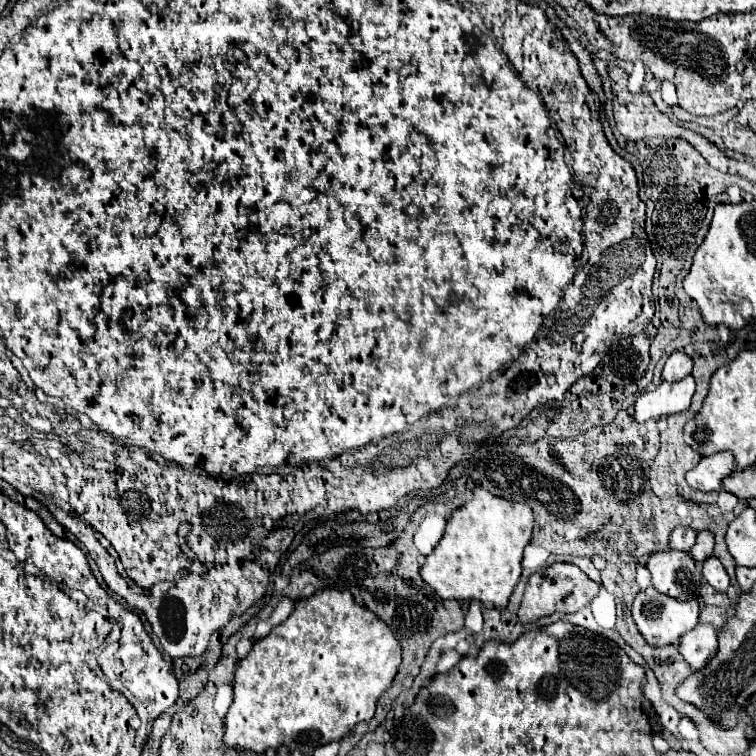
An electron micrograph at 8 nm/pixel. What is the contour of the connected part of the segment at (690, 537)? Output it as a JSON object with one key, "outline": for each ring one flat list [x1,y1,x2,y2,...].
{"outline":[[676,527,670,535,670,549,676,551,688,551,696,541,696,531,690,527]]}

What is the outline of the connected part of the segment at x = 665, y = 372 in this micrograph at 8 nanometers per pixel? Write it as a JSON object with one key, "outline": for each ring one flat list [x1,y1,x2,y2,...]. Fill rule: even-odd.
{"outline":[[674,351,662,369,662,379,664,381,680,381,686,375,690,375,692,365,694,365,692,357,688,357,684,351]]}

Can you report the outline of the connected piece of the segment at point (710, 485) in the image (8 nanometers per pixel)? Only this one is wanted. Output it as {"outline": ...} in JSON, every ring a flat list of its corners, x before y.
{"outline":[[724,451,710,457,702,457,700,463,686,473,690,487,698,491,718,491,722,489,722,479,734,471,734,455]]}

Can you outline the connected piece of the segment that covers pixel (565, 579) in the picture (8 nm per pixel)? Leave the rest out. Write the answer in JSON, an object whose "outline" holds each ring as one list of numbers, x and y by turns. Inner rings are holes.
{"outline":[[552,563,544,571,530,575,530,579,526,583,522,605,518,609,518,617,522,623,532,623,532,621,536,621,544,615,552,615,556,611,558,613,576,613,578,609,588,605,598,595,598,589,600,589,600,585,594,583,592,579,588,579,588,575,580,567,568,565,568,563]]}

